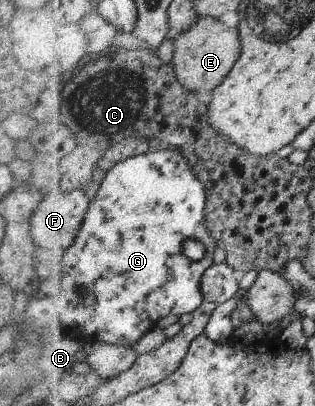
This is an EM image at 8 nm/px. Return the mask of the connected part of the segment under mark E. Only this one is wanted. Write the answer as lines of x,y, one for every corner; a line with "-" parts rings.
218,18
200,20
189,31
182,33
175,42
176,51
172,63
185,90
213,92
226,82
242,56
243,42
237,28
227,28

